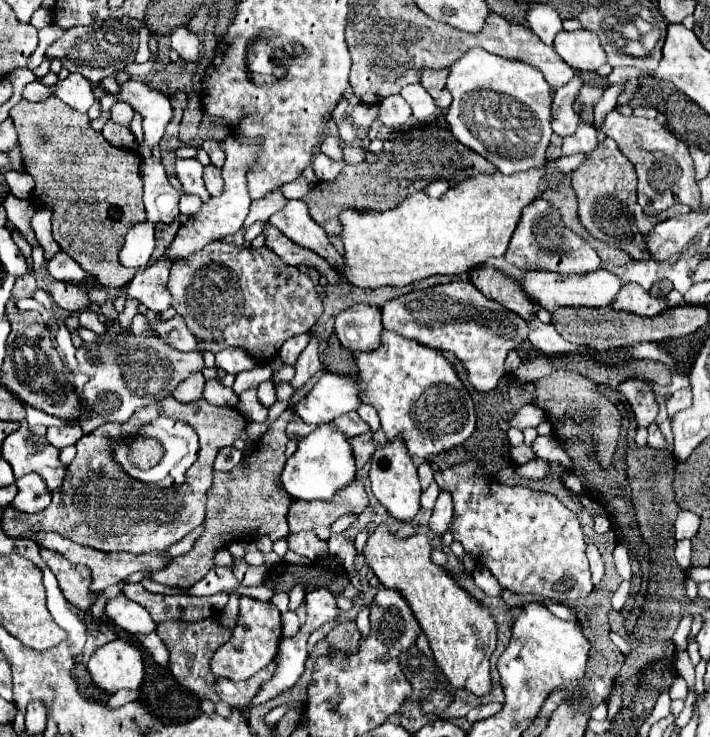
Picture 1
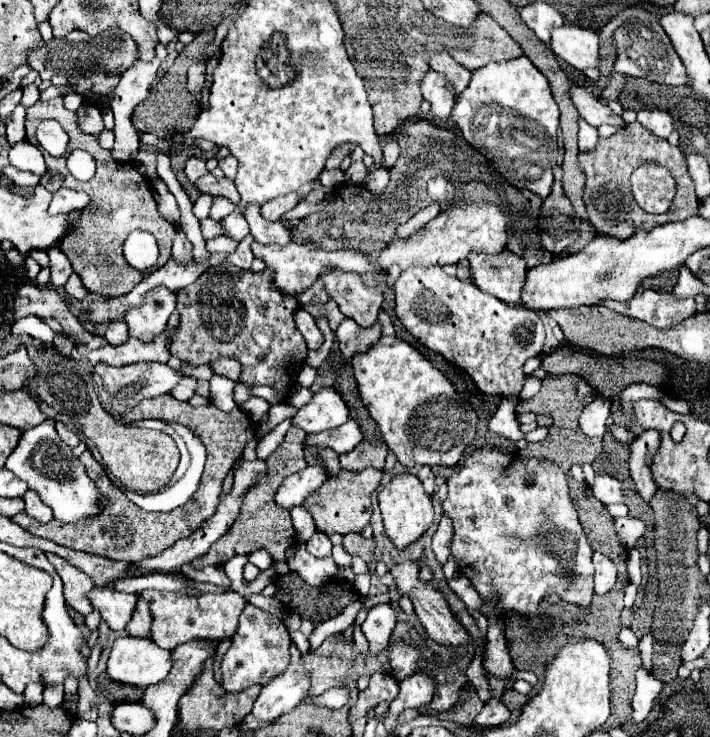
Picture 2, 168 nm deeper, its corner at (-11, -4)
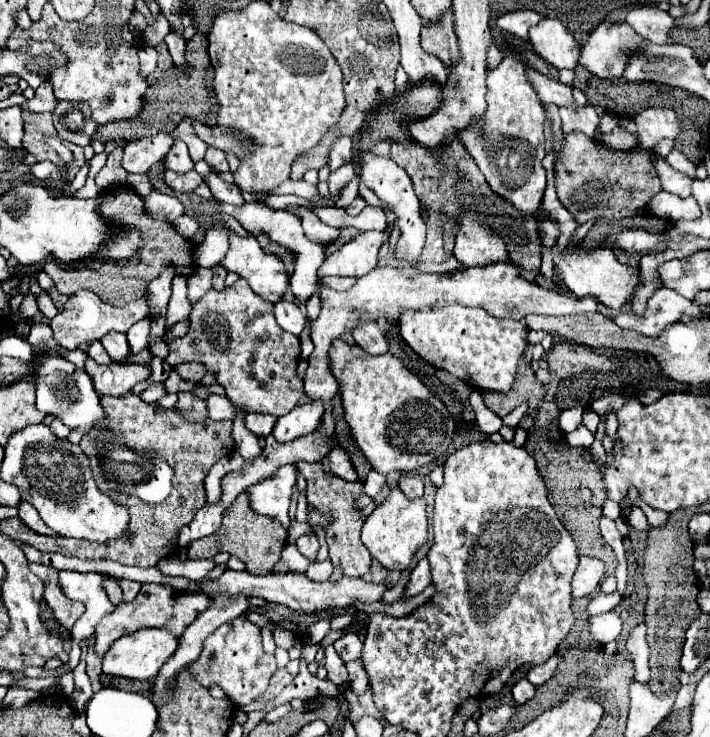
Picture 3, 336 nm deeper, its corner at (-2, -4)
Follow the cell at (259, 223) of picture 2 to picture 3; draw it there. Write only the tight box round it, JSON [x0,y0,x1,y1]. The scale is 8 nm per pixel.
[203,173,245,205]

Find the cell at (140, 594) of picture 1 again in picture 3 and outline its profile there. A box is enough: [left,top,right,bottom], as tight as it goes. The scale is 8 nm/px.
[93,583,211,657]

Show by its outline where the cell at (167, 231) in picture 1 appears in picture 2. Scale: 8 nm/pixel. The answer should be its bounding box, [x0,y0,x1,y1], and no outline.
[26,99,176,297]

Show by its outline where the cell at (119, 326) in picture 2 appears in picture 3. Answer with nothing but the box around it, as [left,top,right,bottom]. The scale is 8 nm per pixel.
[101,331,131,363]

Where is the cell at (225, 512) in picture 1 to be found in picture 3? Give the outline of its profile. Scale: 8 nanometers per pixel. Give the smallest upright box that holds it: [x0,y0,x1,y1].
[187,493,287,575]

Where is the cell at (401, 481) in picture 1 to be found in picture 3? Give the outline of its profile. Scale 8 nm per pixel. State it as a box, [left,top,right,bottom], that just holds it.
[361,487,427,571]

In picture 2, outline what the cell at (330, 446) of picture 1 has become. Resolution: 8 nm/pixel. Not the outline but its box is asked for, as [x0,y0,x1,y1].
[276,465,330,509]

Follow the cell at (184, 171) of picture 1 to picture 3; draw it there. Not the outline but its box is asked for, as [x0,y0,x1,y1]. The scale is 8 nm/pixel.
[163,139,193,173]

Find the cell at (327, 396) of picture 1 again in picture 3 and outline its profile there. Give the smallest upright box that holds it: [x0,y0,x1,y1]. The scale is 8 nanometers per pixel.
[271,401,323,443]

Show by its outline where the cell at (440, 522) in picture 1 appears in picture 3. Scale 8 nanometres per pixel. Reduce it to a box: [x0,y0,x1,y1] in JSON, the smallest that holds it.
[407,557,431,595]

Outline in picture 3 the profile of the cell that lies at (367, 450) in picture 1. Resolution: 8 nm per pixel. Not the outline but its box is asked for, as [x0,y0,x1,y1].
[323,445,357,481]

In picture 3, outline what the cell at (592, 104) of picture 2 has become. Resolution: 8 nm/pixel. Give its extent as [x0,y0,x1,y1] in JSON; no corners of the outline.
[525,69,573,107]

